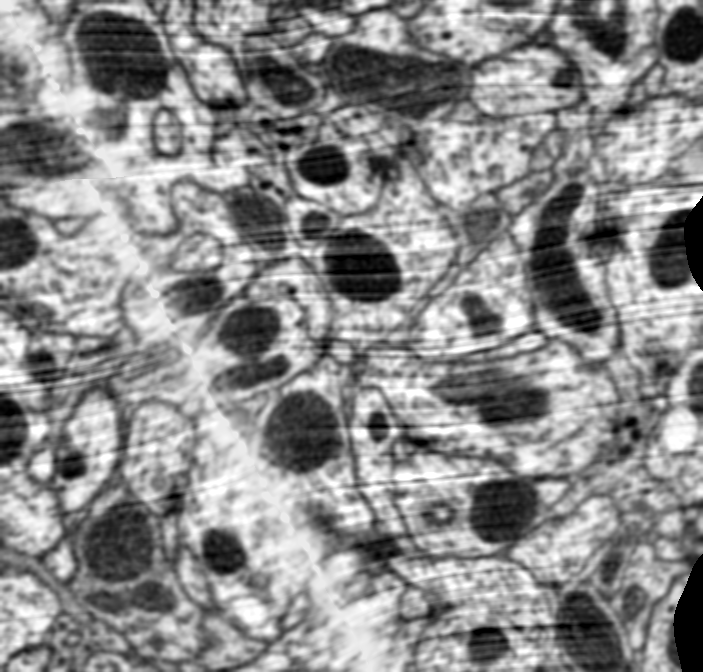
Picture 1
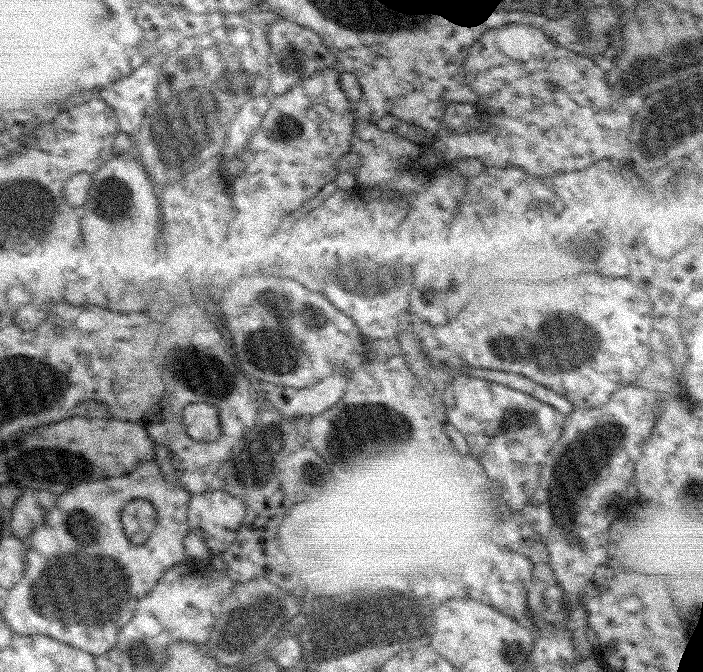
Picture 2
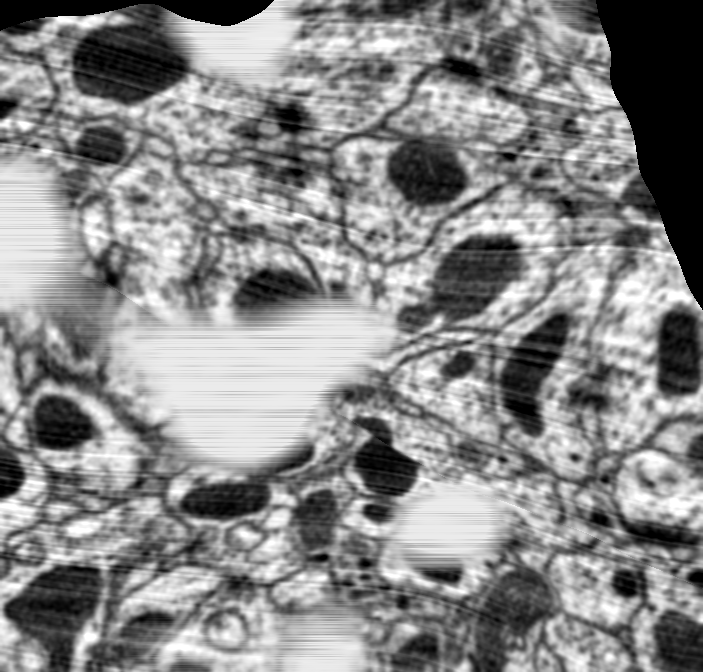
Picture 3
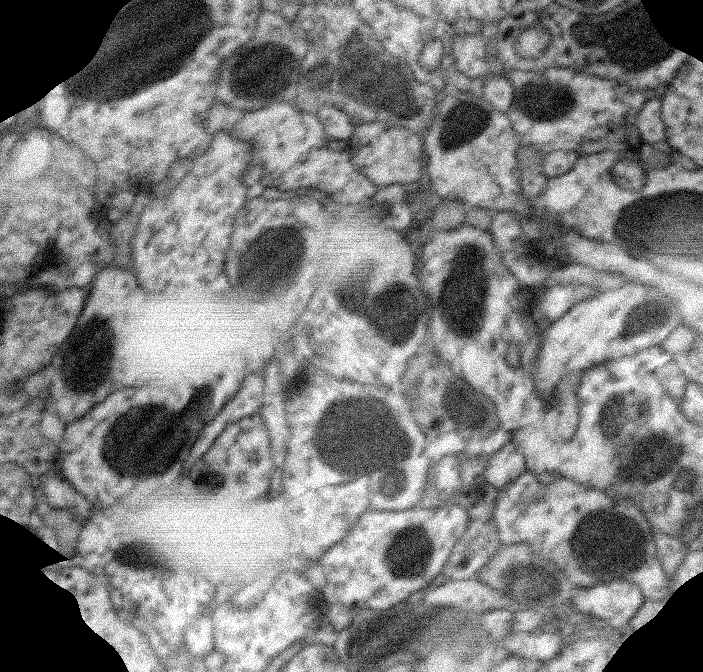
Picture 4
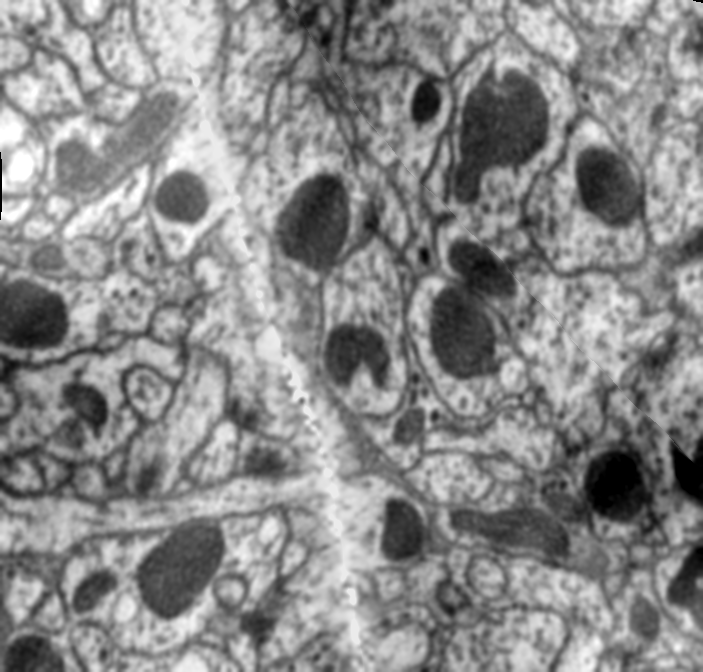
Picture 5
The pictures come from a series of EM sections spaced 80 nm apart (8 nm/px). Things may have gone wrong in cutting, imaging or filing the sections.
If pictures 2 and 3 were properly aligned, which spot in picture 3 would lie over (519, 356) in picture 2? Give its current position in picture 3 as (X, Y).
(429, 317)

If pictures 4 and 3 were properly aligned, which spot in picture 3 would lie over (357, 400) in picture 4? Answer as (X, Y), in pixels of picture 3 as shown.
(368, 443)

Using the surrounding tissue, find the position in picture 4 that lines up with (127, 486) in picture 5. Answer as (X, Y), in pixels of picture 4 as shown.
(669, 322)

